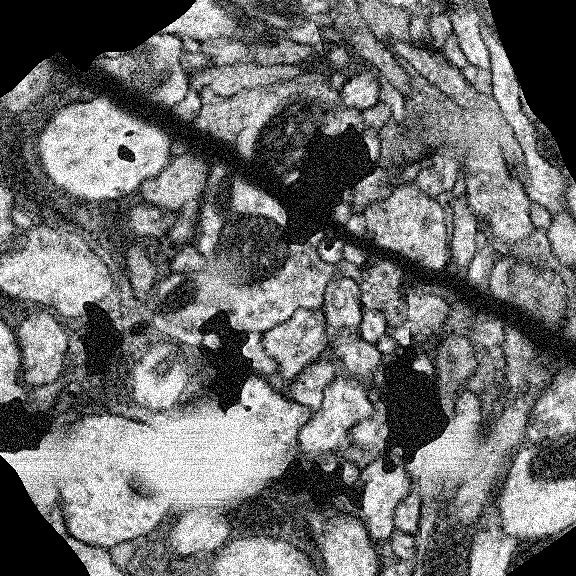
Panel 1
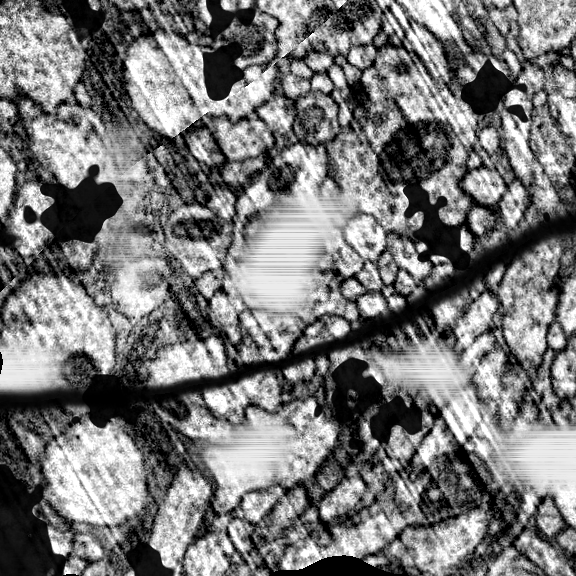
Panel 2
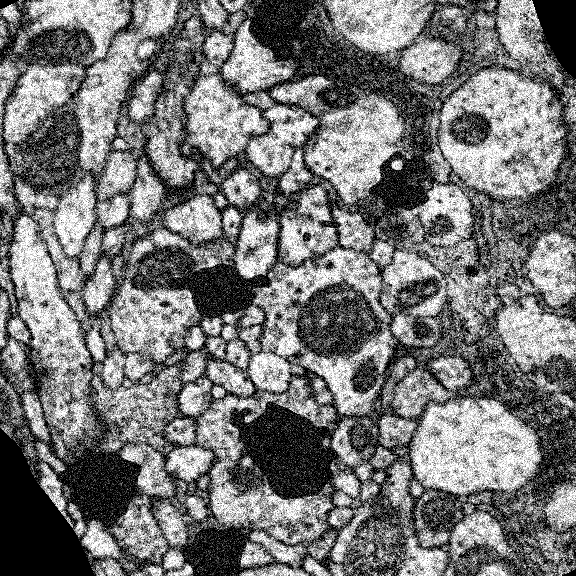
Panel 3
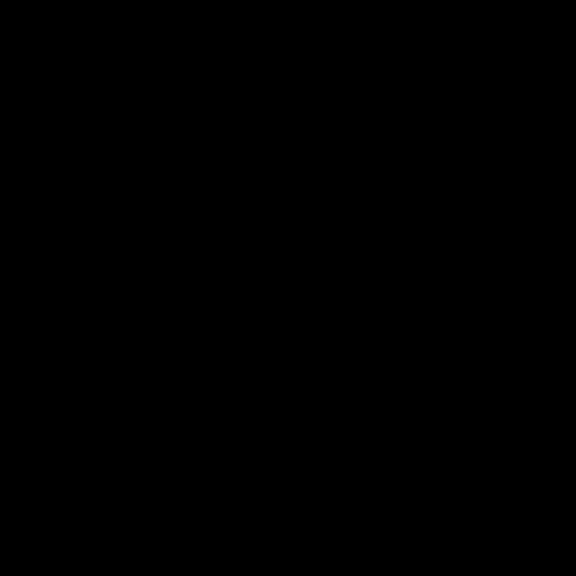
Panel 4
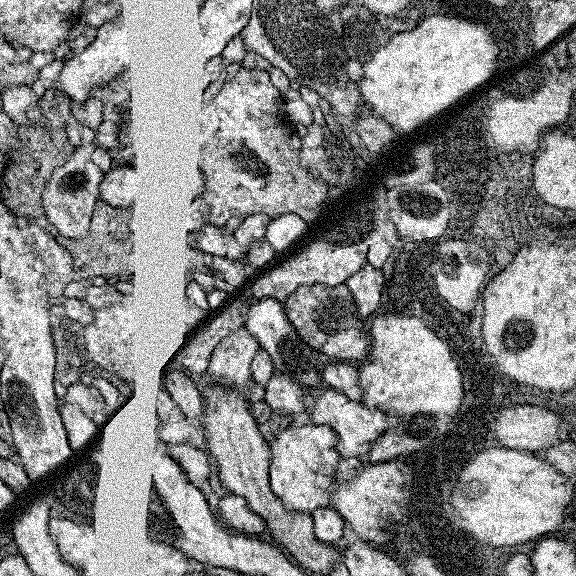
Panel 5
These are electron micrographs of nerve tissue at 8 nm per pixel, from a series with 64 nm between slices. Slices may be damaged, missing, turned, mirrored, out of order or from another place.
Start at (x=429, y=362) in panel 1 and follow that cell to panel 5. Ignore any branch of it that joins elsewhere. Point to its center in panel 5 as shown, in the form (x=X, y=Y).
(x=302, y=477)

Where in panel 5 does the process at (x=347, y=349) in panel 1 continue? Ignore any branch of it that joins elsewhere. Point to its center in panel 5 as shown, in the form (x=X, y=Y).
(x=284, y=397)

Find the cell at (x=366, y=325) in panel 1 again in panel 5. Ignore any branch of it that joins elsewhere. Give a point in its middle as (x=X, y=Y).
(x=260, y=370)

